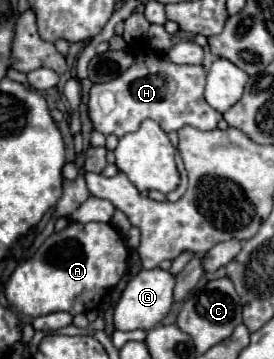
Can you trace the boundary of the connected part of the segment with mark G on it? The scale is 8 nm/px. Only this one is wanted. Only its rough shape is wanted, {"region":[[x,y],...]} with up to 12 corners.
{"region":[[160,267],[130,279],[114,307],[120,331],[150,331],[172,309],[176,277]]}

